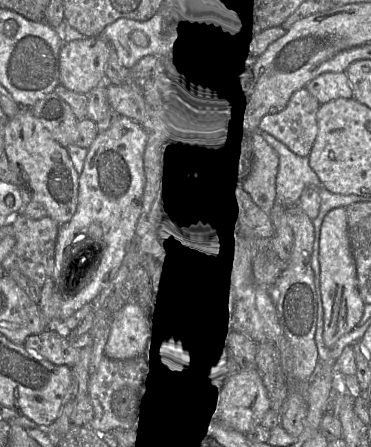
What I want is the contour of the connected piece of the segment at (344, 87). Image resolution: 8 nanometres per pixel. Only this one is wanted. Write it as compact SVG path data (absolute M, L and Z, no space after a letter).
M324 72L305 86L320 104L337 98L352 98L353 90L346 72Z

